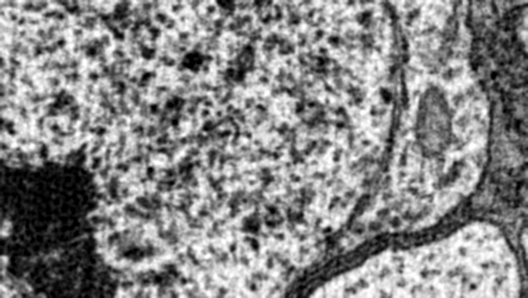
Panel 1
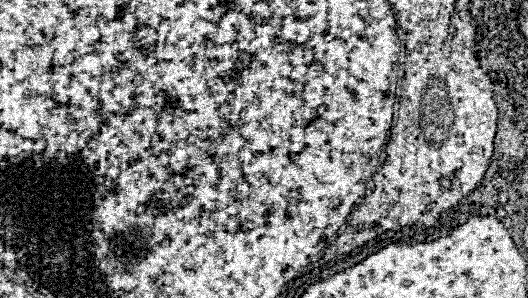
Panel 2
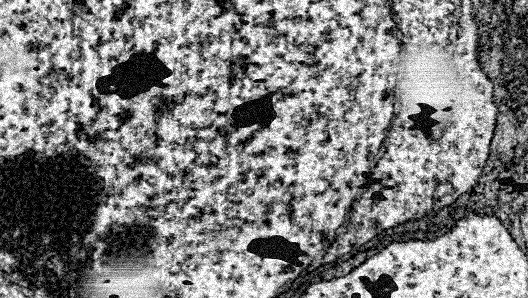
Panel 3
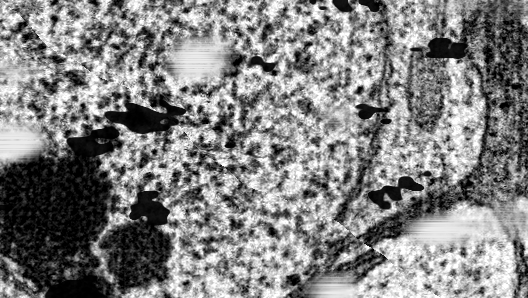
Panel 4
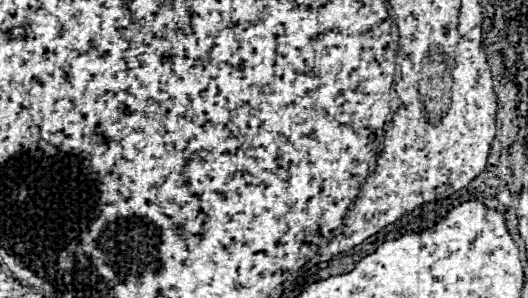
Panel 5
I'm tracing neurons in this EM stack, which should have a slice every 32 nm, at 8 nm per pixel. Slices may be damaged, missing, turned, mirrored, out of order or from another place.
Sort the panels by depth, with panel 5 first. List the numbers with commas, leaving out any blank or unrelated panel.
5, 4, 3, 2, 1

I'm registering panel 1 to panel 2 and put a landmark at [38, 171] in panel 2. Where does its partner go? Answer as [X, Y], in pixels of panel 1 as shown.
[37, 171]

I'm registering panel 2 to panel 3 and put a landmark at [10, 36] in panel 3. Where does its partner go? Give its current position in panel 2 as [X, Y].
[9, 36]

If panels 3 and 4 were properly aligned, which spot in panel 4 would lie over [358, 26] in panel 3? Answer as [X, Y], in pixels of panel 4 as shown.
[347, 20]

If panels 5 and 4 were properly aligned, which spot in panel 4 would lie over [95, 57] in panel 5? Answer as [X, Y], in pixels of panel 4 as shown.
[87, 52]

